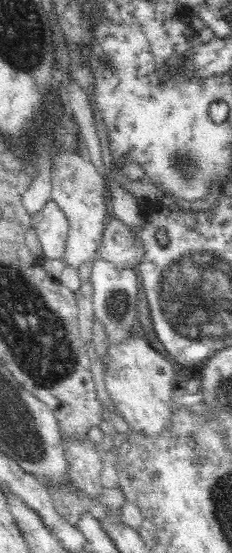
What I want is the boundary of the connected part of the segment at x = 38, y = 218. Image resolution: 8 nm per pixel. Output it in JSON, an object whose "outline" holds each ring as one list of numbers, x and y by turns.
{"outline":[[49,197,46,204,33,217,34,228,43,247,43,259,64,261,70,229,64,210]]}

